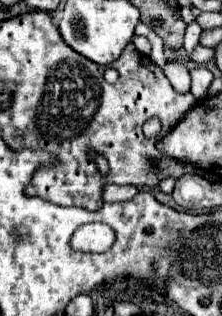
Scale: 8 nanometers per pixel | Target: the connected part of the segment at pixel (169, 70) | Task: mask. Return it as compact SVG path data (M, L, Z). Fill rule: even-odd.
M172 60L172 62L166 62L162 66L166 78L170 80L170 84L176 88L176 92L188 92L190 90L190 70L188 66L184 66L180 60Z

